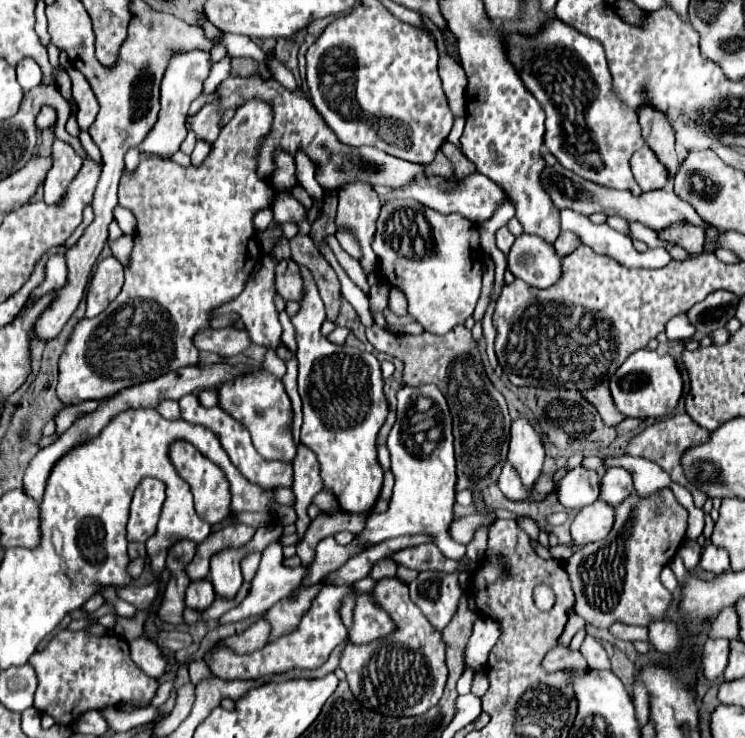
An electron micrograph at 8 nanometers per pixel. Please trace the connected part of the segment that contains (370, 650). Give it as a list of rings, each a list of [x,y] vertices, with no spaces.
[[[400,579],[378,581],[374,597],[378,605],[394,617],[398,633],[360,647],[348,643],[342,653],[340,669],[344,669],[354,697],[358,697],[358,701],[362,701],[368,709],[392,717],[422,715],[440,701],[448,679],[446,643],[442,639],[442,631],[434,629],[422,611],[410,601],[408,585]]]

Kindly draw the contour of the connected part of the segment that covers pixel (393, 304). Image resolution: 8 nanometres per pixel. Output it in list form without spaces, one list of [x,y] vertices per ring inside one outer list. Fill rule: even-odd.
[[[392,287],[390,289],[390,301],[388,301],[390,309],[396,313],[396,315],[406,315],[406,307],[408,307],[408,301],[406,297],[400,293],[398,287]]]

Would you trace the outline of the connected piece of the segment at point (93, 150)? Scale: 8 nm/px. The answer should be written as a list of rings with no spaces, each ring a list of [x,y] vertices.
[[[80,129],[80,135],[78,135],[78,139],[80,139],[80,143],[82,143],[82,149],[84,149],[84,151],[86,151],[90,157],[100,157],[100,149],[94,145],[92,137],[88,135],[88,131]]]

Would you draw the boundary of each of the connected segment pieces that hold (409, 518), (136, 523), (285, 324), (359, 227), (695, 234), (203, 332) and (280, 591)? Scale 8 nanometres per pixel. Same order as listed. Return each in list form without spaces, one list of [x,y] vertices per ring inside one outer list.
[[[436,385],[402,387],[398,391],[396,423],[388,435],[388,451],[390,468],[396,477],[392,501],[384,513],[372,513],[368,517],[364,531],[358,533],[358,539],[372,545],[400,535],[430,533],[446,557],[462,559],[466,555],[466,547],[450,541],[450,535],[446,533],[450,521],[454,519],[456,461],[452,447],[452,415]]]
[[[144,479],[134,493],[128,521],[128,541],[146,543],[158,525],[164,503],[164,485],[158,479]]]
[[[280,311],[278,317],[280,317],[282,329],[284,329],[284,333],[282,333],[282,341],[284,341],[284,345],[286,345],[292,353],[296,353],[296,329],[294,329],[294,325],[290,323],[290,317],[288,317],[286,311]]]
[[[350,181],[338,189],[338,215],[336,227],[348,227],[362,245],[362,267],[370,273],[376,267],[376,255],[370,249],[370,237],[374,235],[374,225],[378,219],[378,209],[382,207],[376,191],[366,181]]]
[[[674,223],[660,231],[660,239],[666,239],[668,243],[678,243],[692,255],[698,255],[704,245],[704,229],[692,223]]]
[[[200,329],[194,335],[194,343],[196,349],[200,351],[212,351],[218,353],[222,357],[230,357],[230,355],[238,355],[242,351],[246,351],[250,347],[250,335],[246,329]]]
[[[280,538],[272,542],[261,555],[260,569],[252,579],[252,585],[256,585],[258,591],[248,591],[241,604],[226,613],[228,623],[270,609],[300,585],[302,577],[306,575],[306,567],[286,569],[282,564],[284,558]]]

